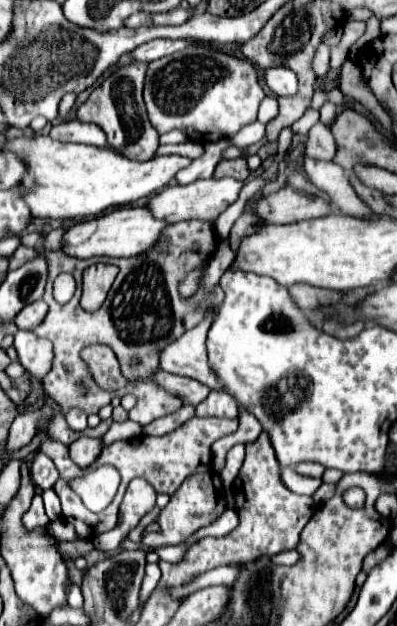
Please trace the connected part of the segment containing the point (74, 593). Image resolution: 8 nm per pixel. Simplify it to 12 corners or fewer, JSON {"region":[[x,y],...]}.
{"region":[[71,582],[67,588],[67,604],[71,608],[83,606],[81,588]]}

